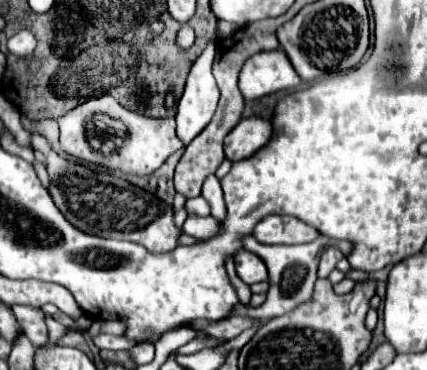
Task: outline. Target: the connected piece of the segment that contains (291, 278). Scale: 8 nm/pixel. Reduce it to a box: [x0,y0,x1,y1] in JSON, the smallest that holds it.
[234,235,332,321]

